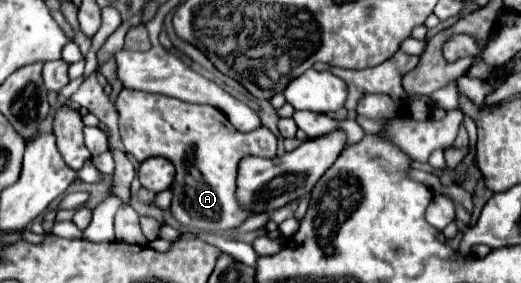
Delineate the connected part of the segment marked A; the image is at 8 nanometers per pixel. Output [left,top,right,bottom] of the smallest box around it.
[116,89,278,231]

